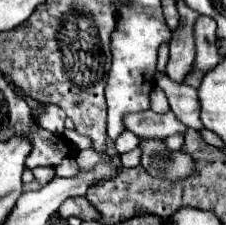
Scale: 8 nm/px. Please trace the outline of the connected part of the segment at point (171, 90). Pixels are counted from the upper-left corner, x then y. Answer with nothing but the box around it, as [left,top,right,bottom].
[154,74,202,128]

